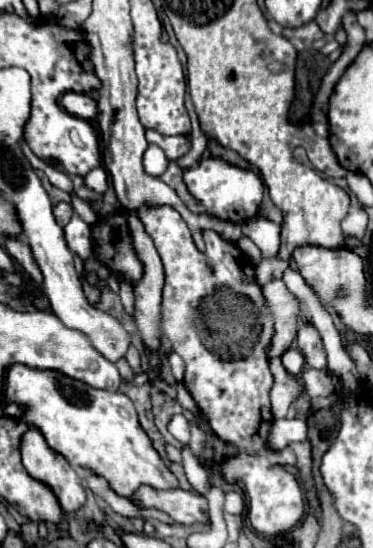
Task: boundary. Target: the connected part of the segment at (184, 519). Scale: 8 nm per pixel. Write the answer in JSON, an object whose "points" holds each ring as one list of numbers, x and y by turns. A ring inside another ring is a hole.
{"points":[[139,486,129,500,139,508,163,510,179,524,205,524,207,518,207,498,181,488,155,490,151,486]]}

